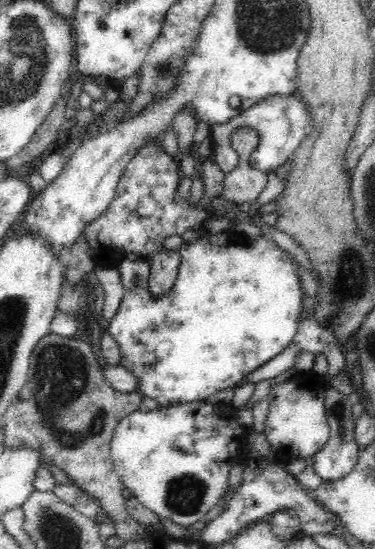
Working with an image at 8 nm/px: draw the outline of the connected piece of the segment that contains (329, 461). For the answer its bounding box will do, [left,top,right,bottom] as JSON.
[312,389,359,481]

